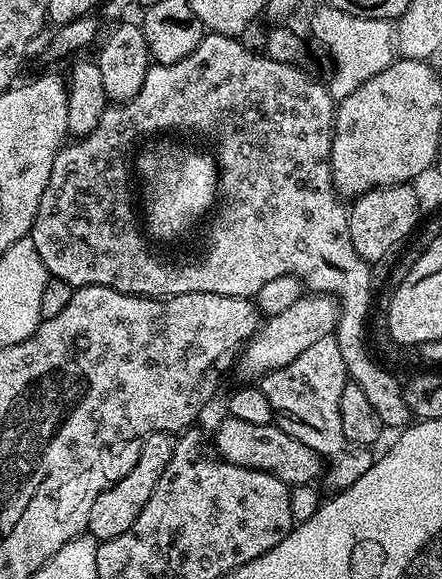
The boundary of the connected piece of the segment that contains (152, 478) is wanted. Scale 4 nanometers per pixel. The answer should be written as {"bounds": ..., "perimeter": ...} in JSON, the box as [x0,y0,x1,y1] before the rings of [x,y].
{"bounds":[87,432,177,541],"perimeter":[[[156,432],[146,438],[141,444],[139,458],[119,482],[115,482],[91,506],[91,518],[87,529],[88,535],[94,536],[97,541],[119,538],[119,534],[127,534],[131,526],[135,526],[135,518],[143,514],[143,506],[155,494],[155,486],[159,486],[159,478],[163,478],[163,470],[167,470],[167,462],[171,462],[171,454],[175,454],[177,436],[172,432]]]}

